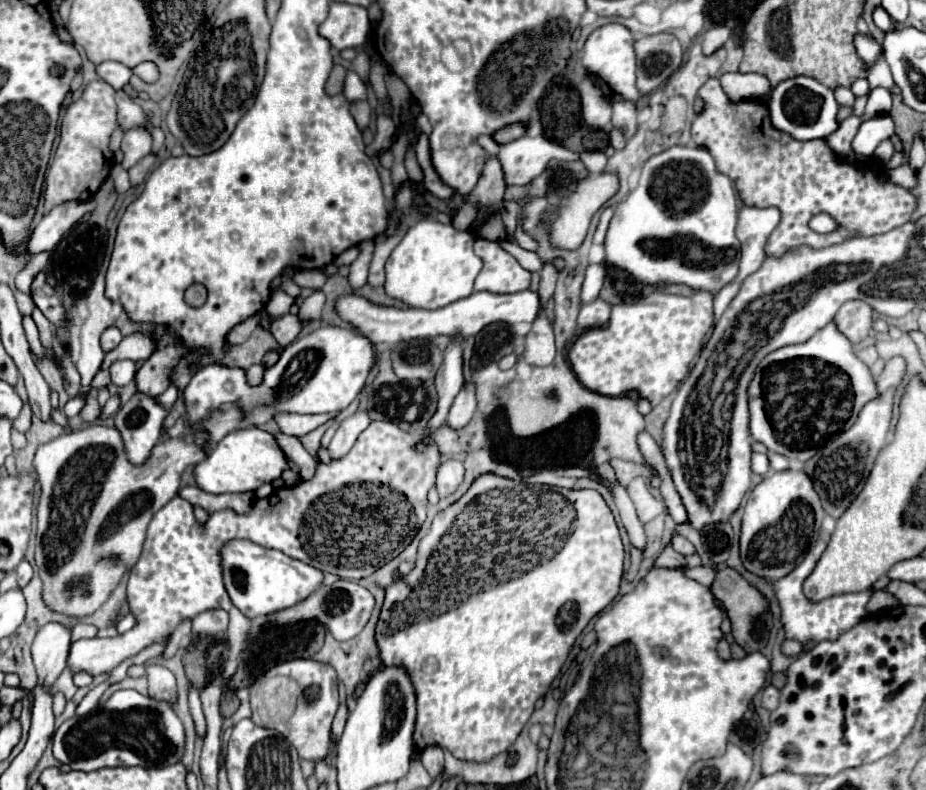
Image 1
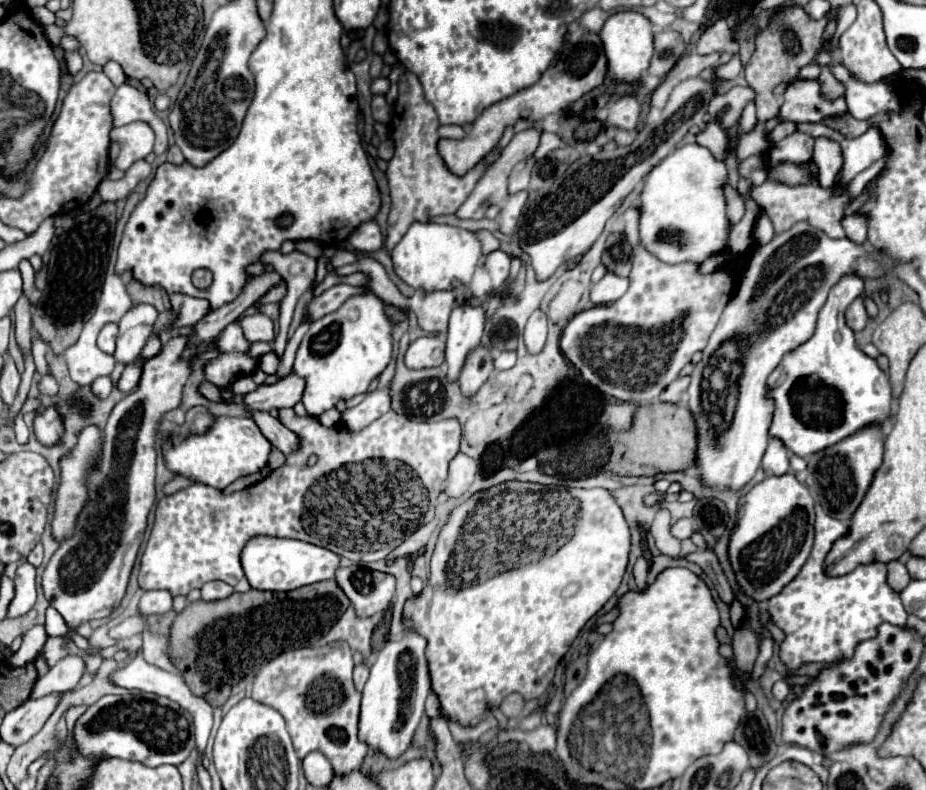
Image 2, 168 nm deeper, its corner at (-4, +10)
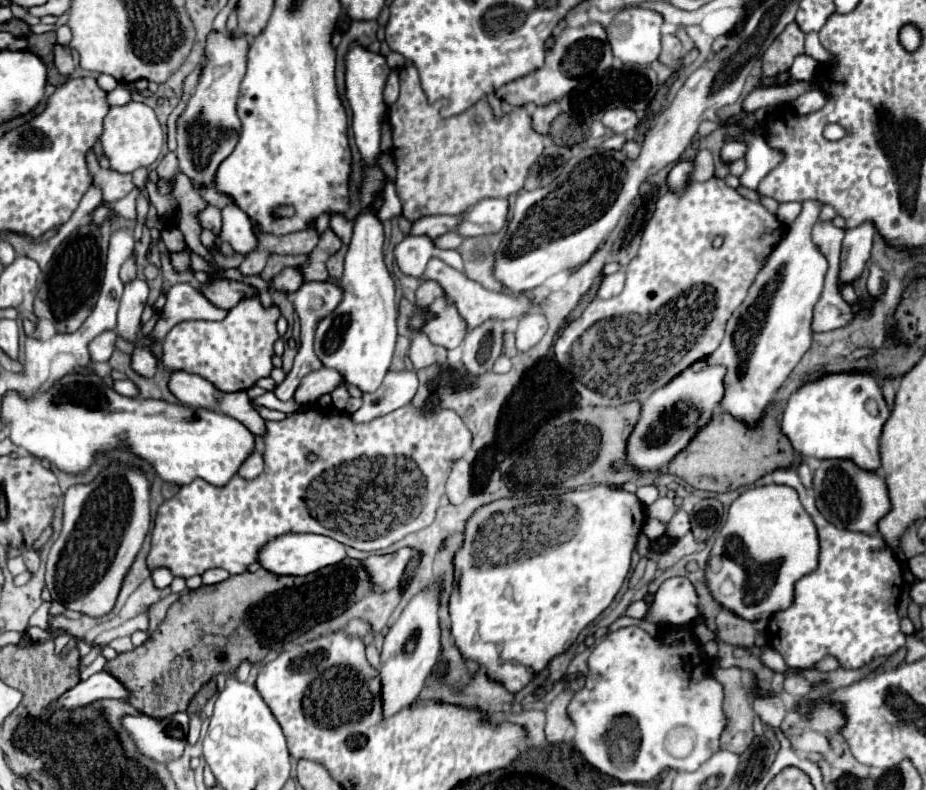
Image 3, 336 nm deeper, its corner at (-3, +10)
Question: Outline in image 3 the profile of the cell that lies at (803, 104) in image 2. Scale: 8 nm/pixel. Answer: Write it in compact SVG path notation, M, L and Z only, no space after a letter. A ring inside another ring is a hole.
M728 142L728 144L724 144L722 150L720 150L720 158L722 158L722 162L726 162L726 164L732 164L732 162L744 158L744 154L746 154L746 146L744 146L742 142Z

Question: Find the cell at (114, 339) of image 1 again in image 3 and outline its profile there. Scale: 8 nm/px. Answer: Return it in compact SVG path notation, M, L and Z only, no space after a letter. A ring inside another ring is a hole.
M112 330L102 332L100 336L96 336L88 344L90 360L92 362L106 362L112 356L112 352L114 352L114 342L116 342L116 332L112 332Z

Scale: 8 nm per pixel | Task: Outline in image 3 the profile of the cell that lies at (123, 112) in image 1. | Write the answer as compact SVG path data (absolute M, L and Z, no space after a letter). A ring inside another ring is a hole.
M118 84L112 92L108 92L108 104L110 106L124 106L126 102L130 102L130 90L126 84Z

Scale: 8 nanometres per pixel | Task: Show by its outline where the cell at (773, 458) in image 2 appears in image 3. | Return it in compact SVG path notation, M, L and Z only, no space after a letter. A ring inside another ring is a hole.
M774 470L770 476L774 484L784 484L784 486L794 488L800 496L802 506L812 516L818 528L818 536L820 536L820 562L814 572L810 572L796 584L794 604L788 610L774 612L770 616L768 628L766 628L766 644L774 648L776 652L780 652L788 666L800 668L800 670L812 668L824 656L838 658L842 668L864 668L876 658L894 654L906 642L906 636L900 630L900 616L896 612L898 600L904 588L902 566L896 554L888 548L888 544L884 544L882 536L868 536L862 532L836 528L834 524L824 520L824 516L820 516L816 508L812 490L806 490L802 486L796 470Z

